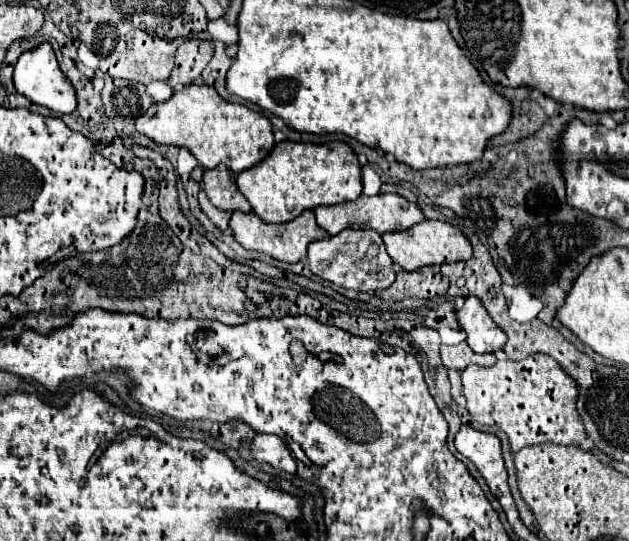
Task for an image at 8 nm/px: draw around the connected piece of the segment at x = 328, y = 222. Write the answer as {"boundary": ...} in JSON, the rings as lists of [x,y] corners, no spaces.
{"boundary":[[[377,194],[377,196],[361,196],[355,202],[345,202],[345,204],[333,204],[333,206],[317,206],[315,210],[317,224],[325,228],[331,236],[345,230],[345,228],[357,228],[357,230],[375,230],[379,234],[385,232],[399,232],[407,230],[413,224],[419,224],[425,220],[423,212],[417,208],[417,204],[407,202],[399,194]]]}

